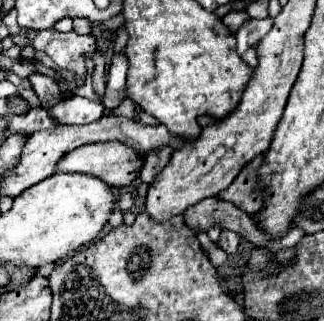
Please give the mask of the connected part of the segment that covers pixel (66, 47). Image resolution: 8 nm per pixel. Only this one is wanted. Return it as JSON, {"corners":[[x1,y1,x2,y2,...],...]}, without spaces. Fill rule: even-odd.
{"corners":[[55,28,37,32,33,40,33,48,47,52,55,62,55,80,61,92,73,92,79,80,87,78,87,60,97,52,97,36,71,32,57,32],[73,72,75,78,69,82,63,74]]}

